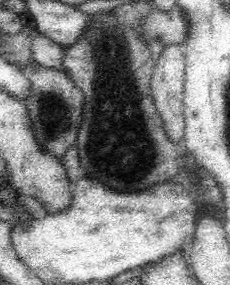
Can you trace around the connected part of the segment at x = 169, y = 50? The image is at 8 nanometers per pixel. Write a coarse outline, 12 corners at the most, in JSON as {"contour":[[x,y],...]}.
{"contour":[[164,46],[151,75],[156,111],[170,141],[183,141],[185,57]]}

